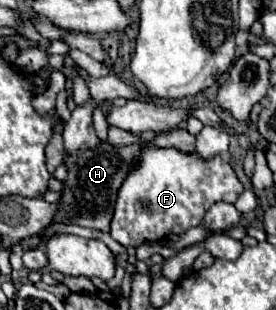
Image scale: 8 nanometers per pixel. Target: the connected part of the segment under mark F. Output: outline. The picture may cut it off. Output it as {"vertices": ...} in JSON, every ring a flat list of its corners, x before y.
{"vertices":[[144,148,134,170,124,178,114,206,110,236,122,246,138,248,144,242,158,242,166,236,184,234,200,226,208,208,216,202,234,204,244,192,232,166,220,156,204,160,198,154,178,148]]}

